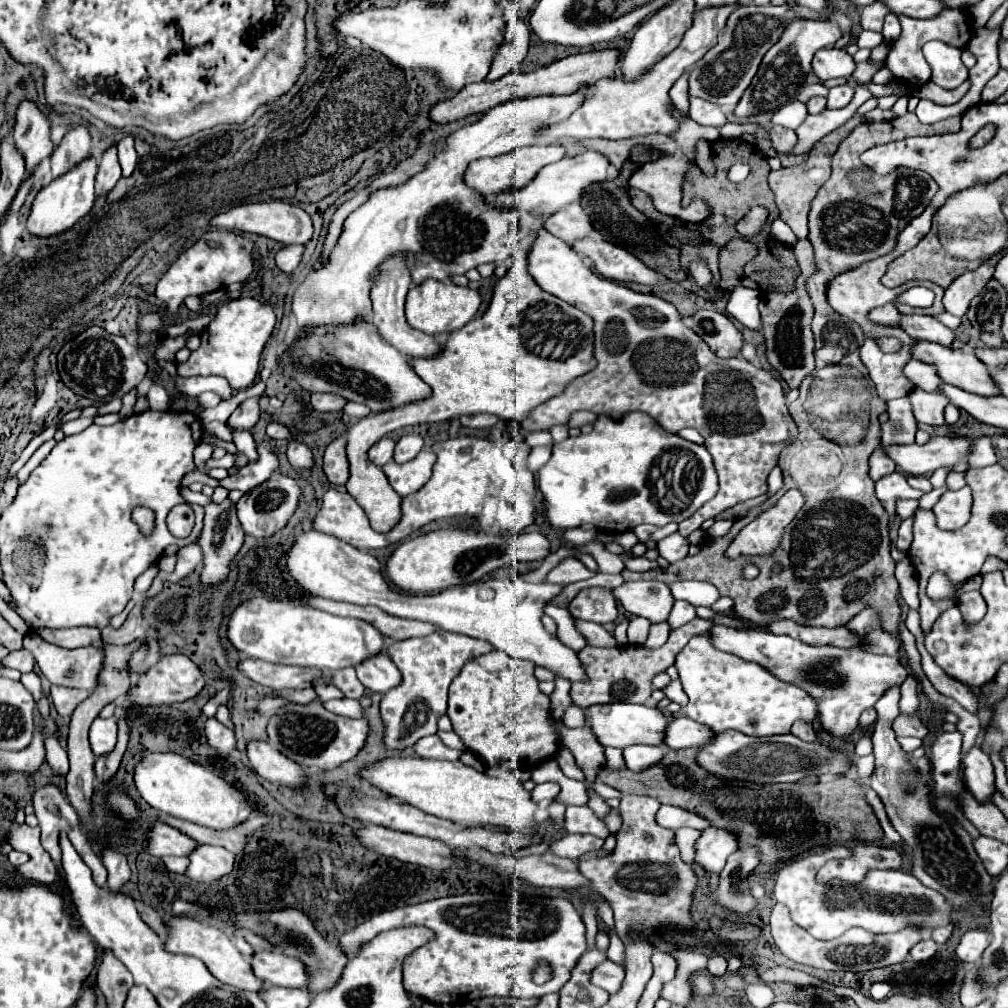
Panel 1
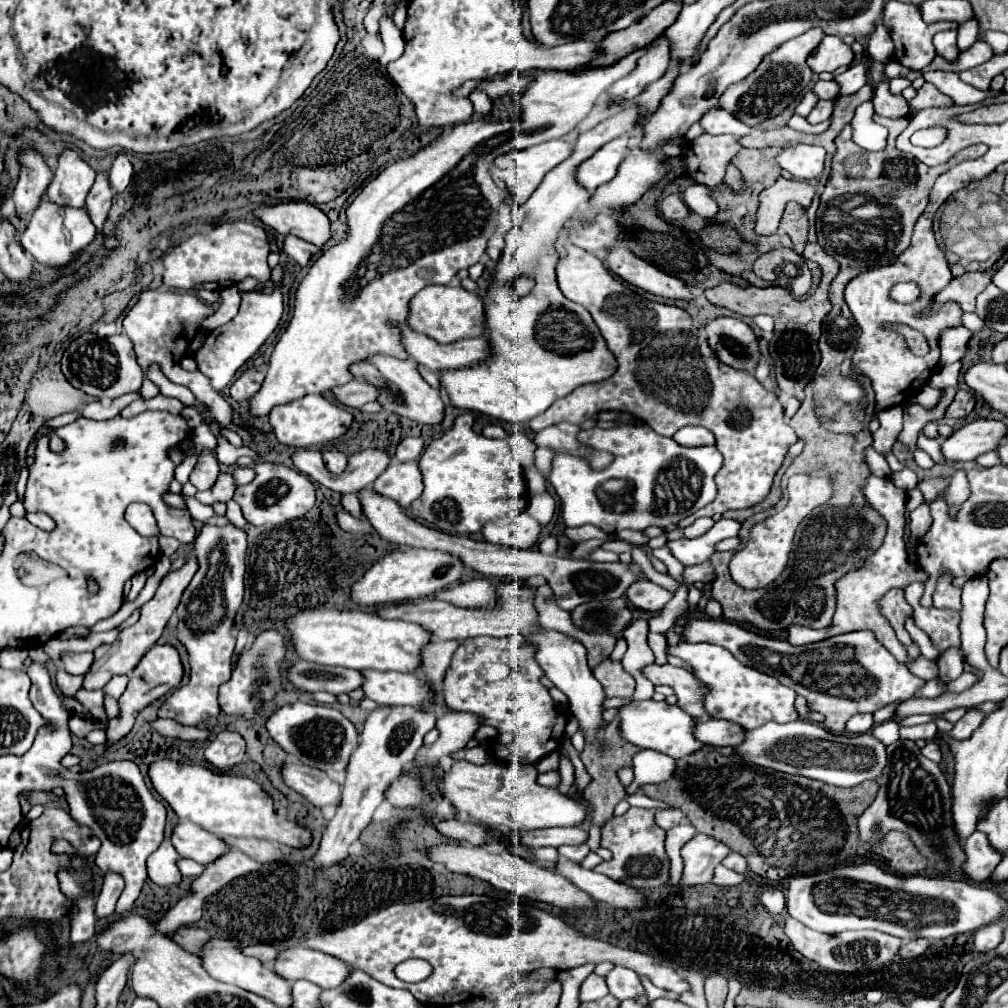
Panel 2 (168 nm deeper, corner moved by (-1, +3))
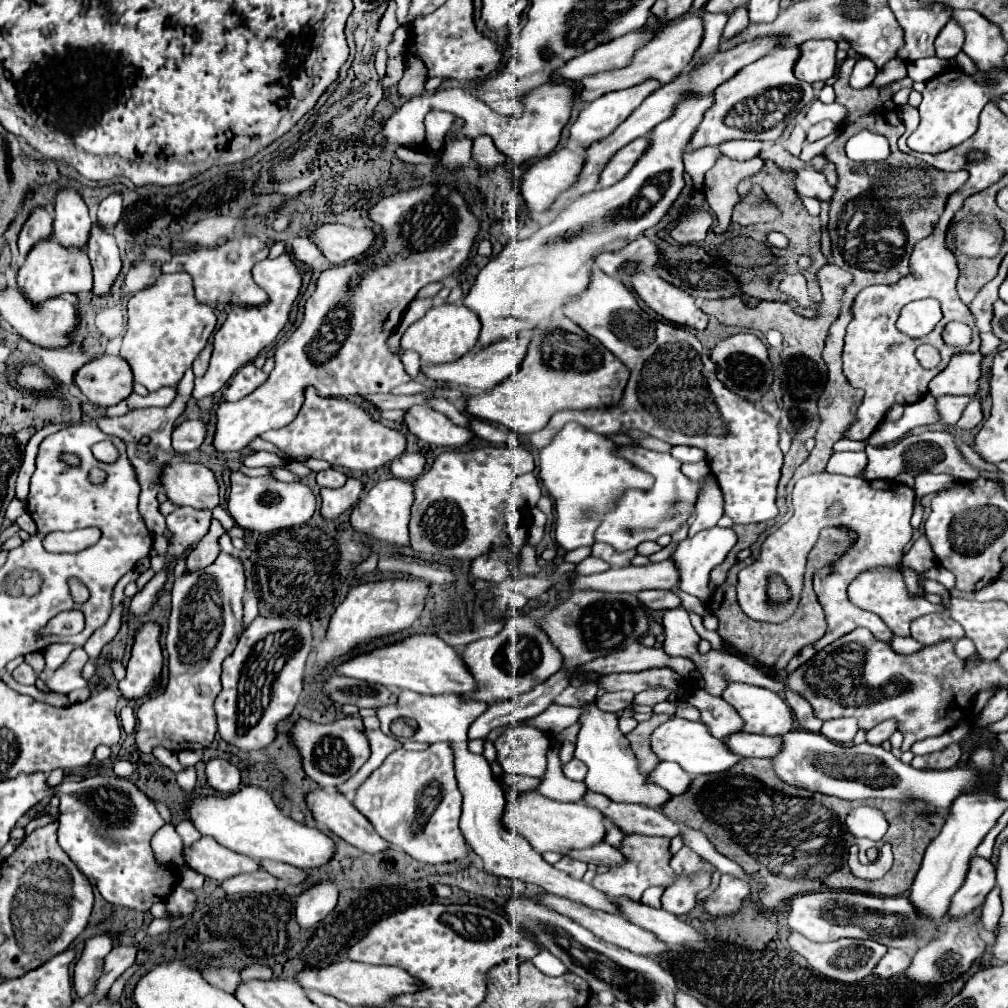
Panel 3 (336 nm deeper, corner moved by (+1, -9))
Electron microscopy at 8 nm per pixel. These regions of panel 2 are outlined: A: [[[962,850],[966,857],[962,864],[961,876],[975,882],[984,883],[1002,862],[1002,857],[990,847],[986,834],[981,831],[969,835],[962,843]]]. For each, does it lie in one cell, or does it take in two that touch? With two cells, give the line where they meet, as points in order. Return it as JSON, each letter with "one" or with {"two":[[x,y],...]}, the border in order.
{"A":"one"}

